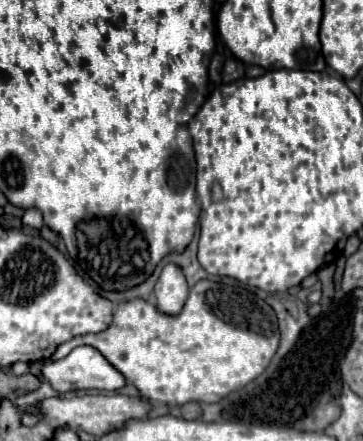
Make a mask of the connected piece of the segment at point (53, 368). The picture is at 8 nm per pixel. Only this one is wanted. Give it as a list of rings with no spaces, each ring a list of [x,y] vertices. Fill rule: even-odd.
[[[81,345],[75,347],[67,357],[57,359],[57,361],[45,361],[41,367],[43,377],[51,383],[51,387],[57,393],[67,393],[67,391],[87,391],[87,389],[107,389],[107,391],[115,391],[119,387],[125,385],[125,377],[95,349],[89,345]]]

